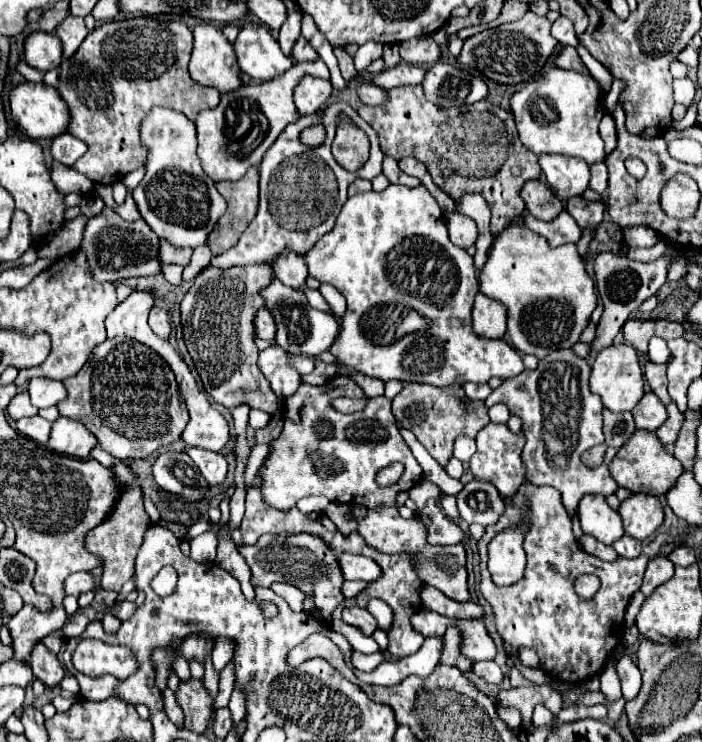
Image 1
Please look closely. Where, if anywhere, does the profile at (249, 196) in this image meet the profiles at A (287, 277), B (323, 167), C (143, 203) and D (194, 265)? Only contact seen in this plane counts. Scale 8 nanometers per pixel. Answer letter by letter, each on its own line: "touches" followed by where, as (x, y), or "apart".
A: apart
B: touches (252, 218)
C: touches (221, 215)
D: touches (210, 249)

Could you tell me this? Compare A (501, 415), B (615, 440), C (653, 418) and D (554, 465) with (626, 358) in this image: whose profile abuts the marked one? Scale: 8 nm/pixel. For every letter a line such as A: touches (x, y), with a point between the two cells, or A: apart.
A: apart
B: touches (617, 412)
C: touches (638, 402)
D: touches (591, 391)

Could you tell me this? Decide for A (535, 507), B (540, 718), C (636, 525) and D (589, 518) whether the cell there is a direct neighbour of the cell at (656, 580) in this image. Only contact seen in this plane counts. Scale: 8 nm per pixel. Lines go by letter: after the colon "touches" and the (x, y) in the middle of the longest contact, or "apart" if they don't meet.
A: touches (645, 569)
B: apart
C: apart
D: apart

